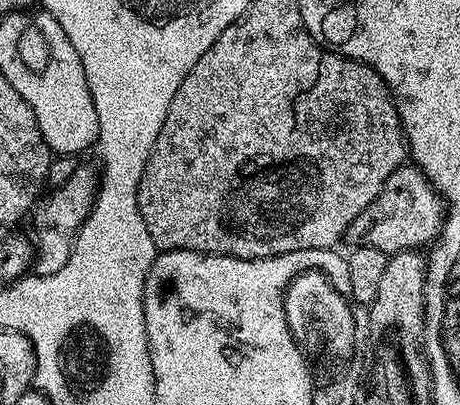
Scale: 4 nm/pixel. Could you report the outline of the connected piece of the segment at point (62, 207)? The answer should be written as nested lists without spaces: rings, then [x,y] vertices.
[[[83,163],[76,164],[73,175],[69,175],[69,179],[65,179],[63,185],[54,186],[50,190],[52,193],[48,192],[33,210],[33,269],[40,277],[53,275],[53,271],[61,271],[61,267],[65,267],[65,259],[69,259],[75,237],[85,223],[95,202],[95,195],[99,192],[99,179],[96,170],[92,169]]]

